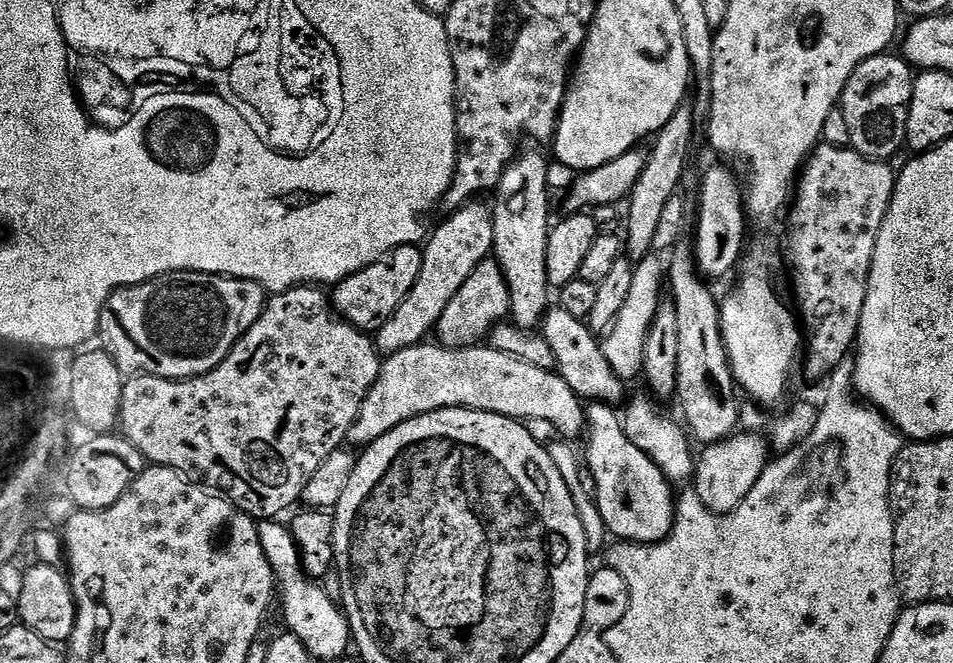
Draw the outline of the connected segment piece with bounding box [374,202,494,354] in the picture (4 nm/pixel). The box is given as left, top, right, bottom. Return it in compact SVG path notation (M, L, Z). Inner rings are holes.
M470 202L448 217L449 220L438 225L436 233L433 236L431 233L423 245L424 257L418 282L414 282L410 294L406 294L398 310L375 333L374 343L381 353L401 352L421 343L427 337L424 335L439 325L446 306L450 306L454 294L462 290L466 278L470 278L470 274L474 274L476 267L489 259L493 251L494 222L487 205L484 207L480 202Z

